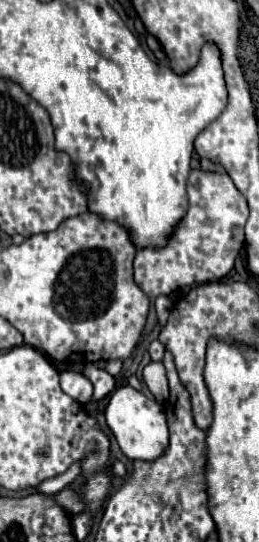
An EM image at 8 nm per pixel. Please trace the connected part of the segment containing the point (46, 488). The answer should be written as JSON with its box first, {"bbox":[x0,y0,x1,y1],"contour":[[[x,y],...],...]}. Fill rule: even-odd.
{"bbox":[35,463,81,494],"contour":[[[79,463],[73,464],[65,473],[41,482],[35,490],[44,494],[56,494],[72,483],[81,472]]]}

